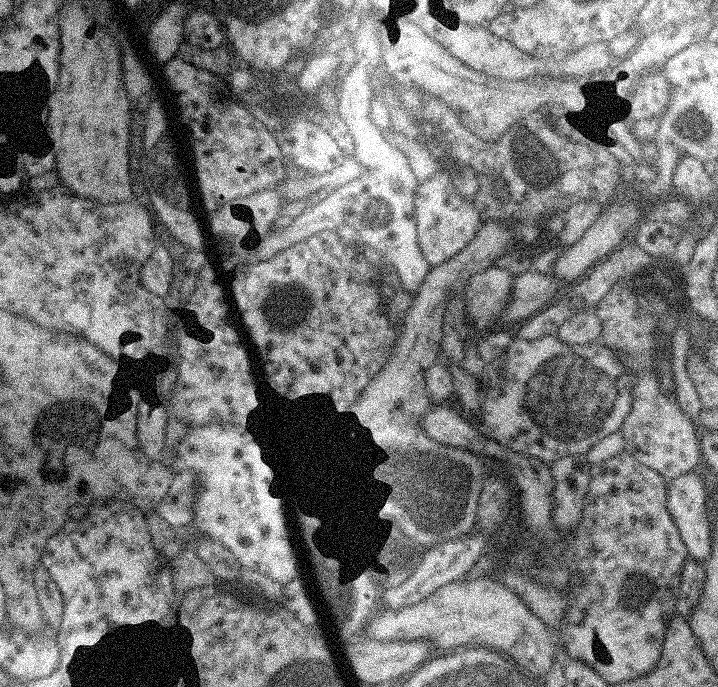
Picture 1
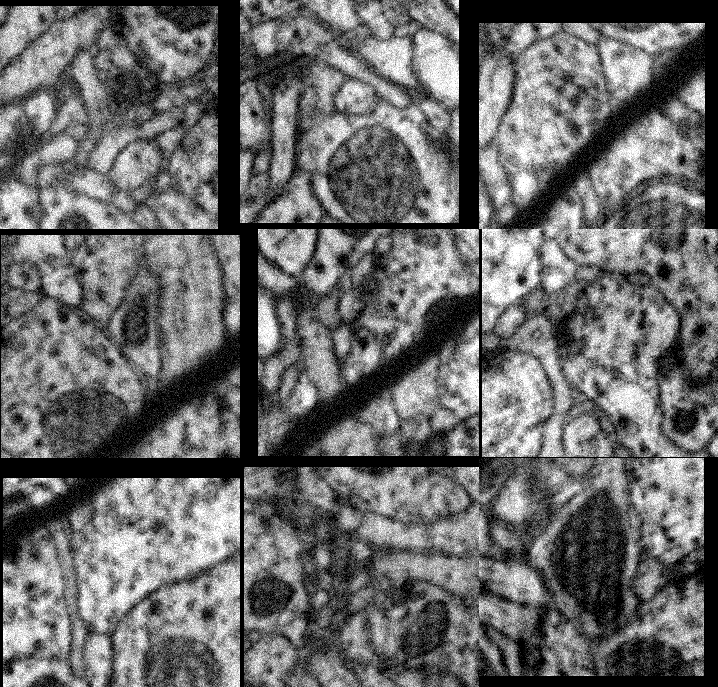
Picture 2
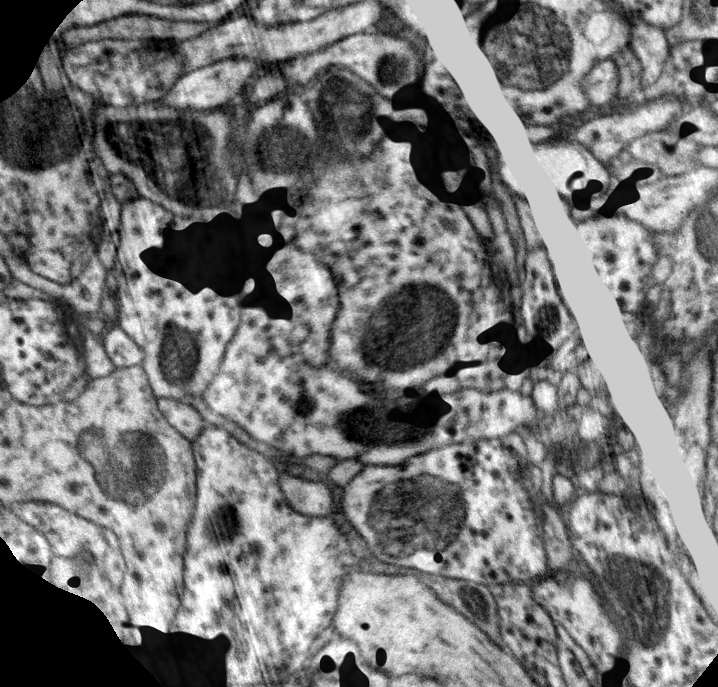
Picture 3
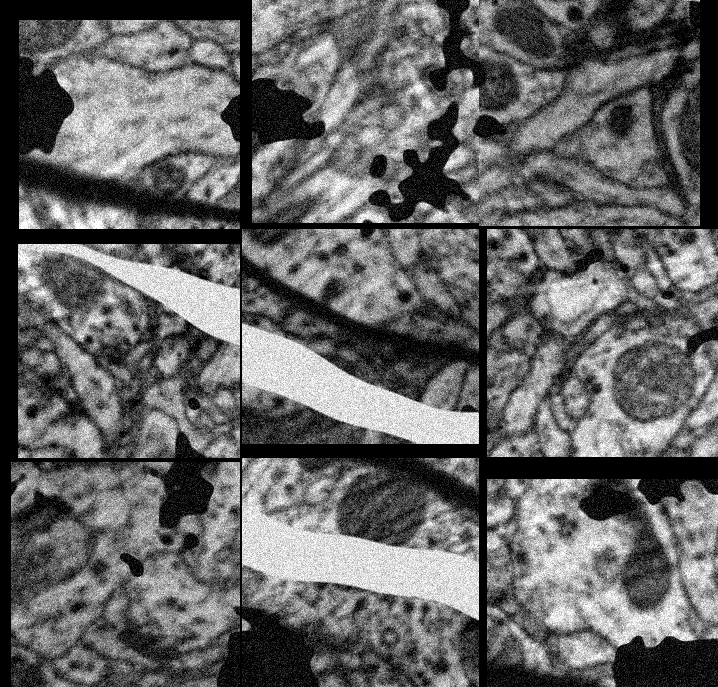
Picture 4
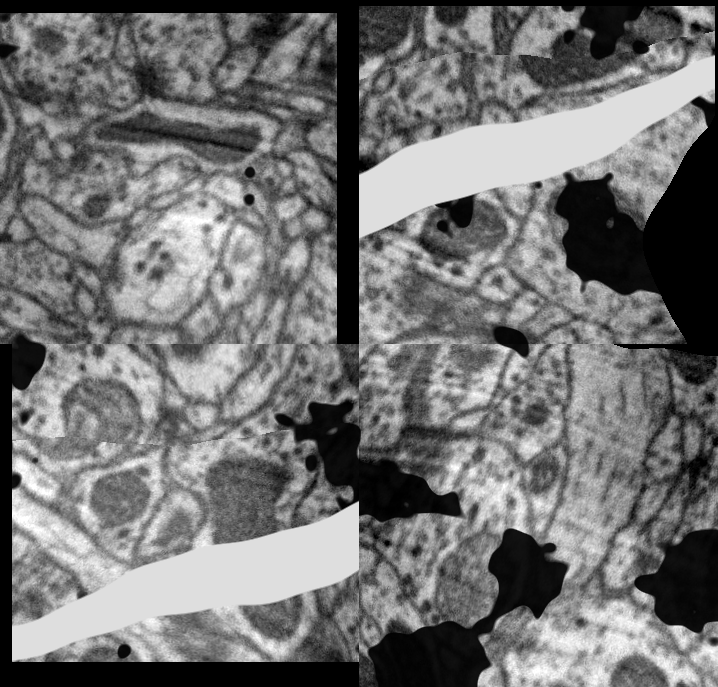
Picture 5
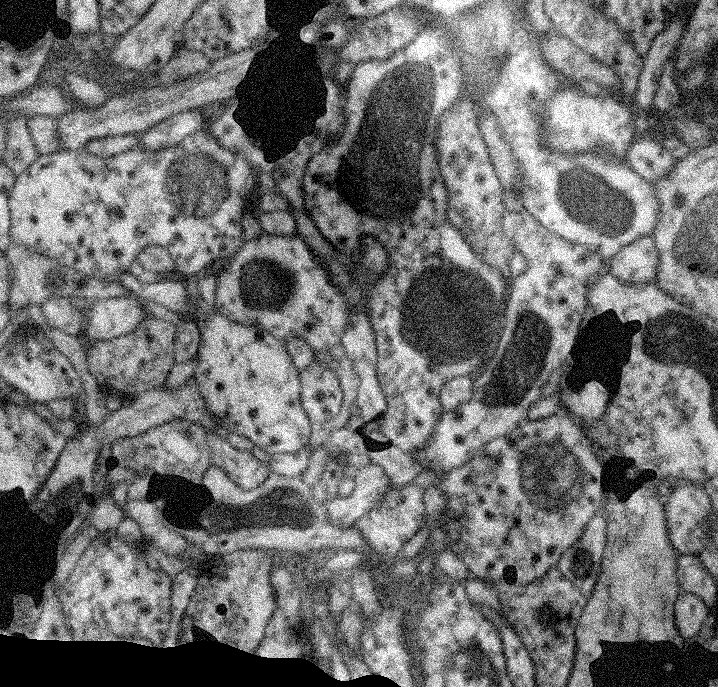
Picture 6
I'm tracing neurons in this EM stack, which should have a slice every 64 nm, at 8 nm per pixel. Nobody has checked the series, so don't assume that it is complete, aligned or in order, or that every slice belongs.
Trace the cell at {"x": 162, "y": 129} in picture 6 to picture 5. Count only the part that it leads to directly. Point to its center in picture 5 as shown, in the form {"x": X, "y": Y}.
{"x": 31, "y": 479}

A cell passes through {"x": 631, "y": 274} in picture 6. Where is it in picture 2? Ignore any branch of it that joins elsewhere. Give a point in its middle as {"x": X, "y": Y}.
{"x": 95, "y": 653}

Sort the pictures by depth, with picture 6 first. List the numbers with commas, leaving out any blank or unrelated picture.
6, 5, 4, 3, 2, 1

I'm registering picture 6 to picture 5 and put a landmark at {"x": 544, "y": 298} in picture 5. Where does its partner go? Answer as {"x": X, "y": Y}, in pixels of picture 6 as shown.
{"x": 682, "y": 153}

